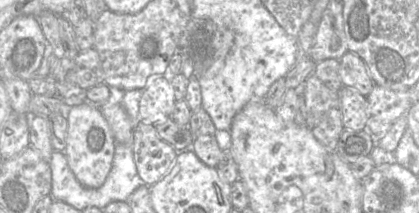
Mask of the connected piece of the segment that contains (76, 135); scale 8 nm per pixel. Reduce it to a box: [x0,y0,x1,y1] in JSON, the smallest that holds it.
[65,102,116,188]

